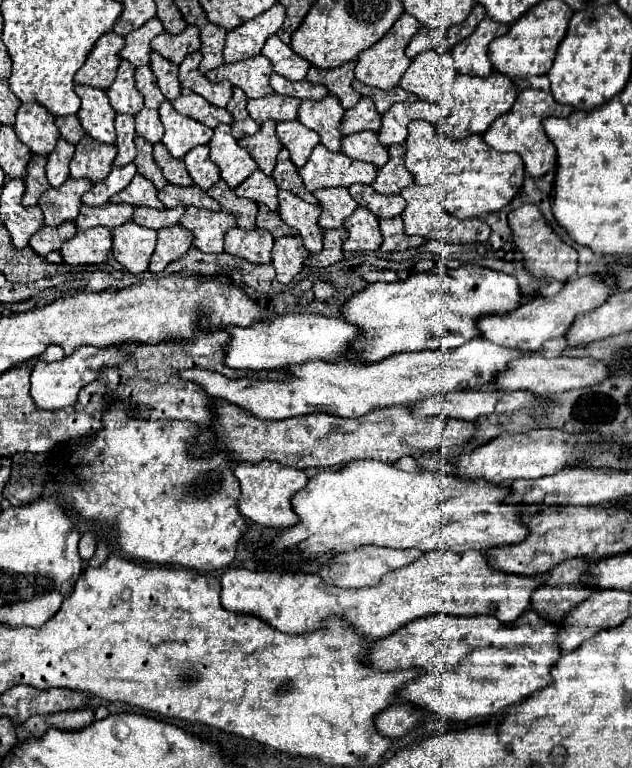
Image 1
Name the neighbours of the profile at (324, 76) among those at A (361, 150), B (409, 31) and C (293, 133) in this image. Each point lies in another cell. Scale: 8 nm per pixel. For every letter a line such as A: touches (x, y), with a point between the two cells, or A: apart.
A: apart
B: touches (354, 69)
C: apart

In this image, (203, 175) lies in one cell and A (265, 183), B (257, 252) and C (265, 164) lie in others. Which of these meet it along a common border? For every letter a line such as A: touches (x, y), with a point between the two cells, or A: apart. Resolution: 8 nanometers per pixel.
A: apart
B: apart
C: apart

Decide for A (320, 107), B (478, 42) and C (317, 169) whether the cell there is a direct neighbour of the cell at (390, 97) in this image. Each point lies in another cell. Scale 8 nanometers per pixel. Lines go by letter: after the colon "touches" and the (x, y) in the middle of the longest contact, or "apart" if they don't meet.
A: apart
B: apart
C: apart

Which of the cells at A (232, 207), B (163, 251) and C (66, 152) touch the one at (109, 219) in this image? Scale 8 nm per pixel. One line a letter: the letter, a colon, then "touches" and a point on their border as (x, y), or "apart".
A: apart
B: apart
C: apart

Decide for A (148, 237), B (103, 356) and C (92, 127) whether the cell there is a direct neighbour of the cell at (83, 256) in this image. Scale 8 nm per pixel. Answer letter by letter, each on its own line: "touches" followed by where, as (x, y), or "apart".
A: touches (112, 241)
B: apart
C: apart

